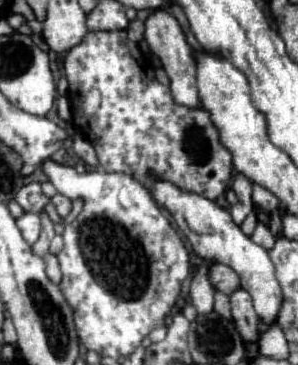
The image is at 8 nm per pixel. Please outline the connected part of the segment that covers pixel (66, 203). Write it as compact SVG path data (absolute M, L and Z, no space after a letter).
M54 195L50 201L54 203L60 217L66 217L70 213L70 209L72 209L72 201L68 197L64 197L64 195Z

